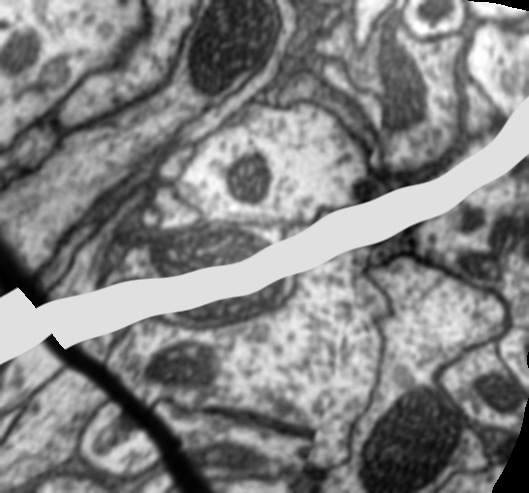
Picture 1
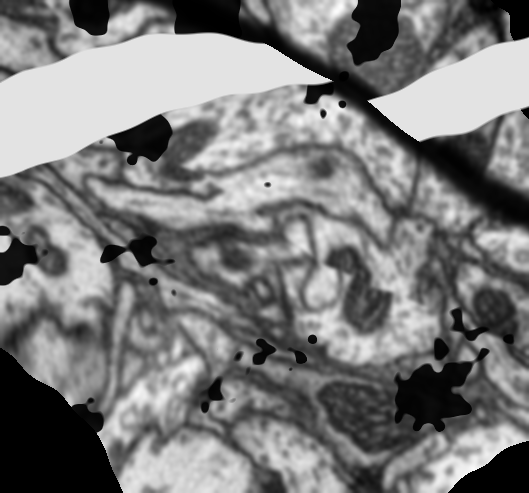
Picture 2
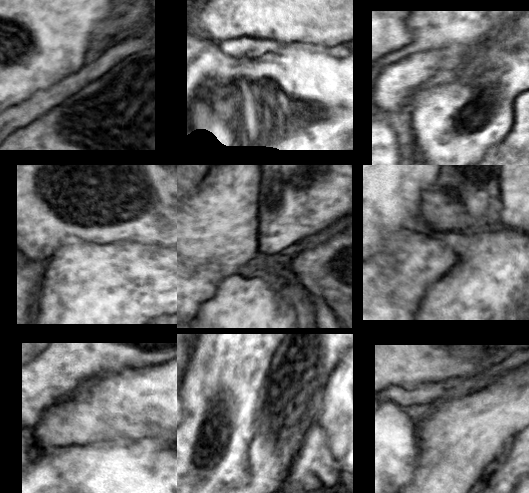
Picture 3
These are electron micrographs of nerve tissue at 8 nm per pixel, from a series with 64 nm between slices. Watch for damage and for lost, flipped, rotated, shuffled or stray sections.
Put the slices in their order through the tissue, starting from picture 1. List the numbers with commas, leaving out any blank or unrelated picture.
1, 3, 2

